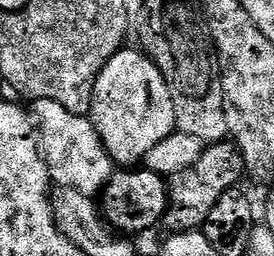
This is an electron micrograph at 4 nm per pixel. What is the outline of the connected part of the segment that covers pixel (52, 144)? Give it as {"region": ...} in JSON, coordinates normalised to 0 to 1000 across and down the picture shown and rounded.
{"region":[[[190,391],[131,398],[124,422],[131,422],[135,445],[153,457],[153,484],[146,480],[150,590],[193,715],[215,738],[266,734],[277,750],[296,750],[299,762],[354,770],[416,691],[423,637],[372,563],[350,492],[339,488],[325,457],[270,445],[226,418],[226,406],[208,406]]]}

